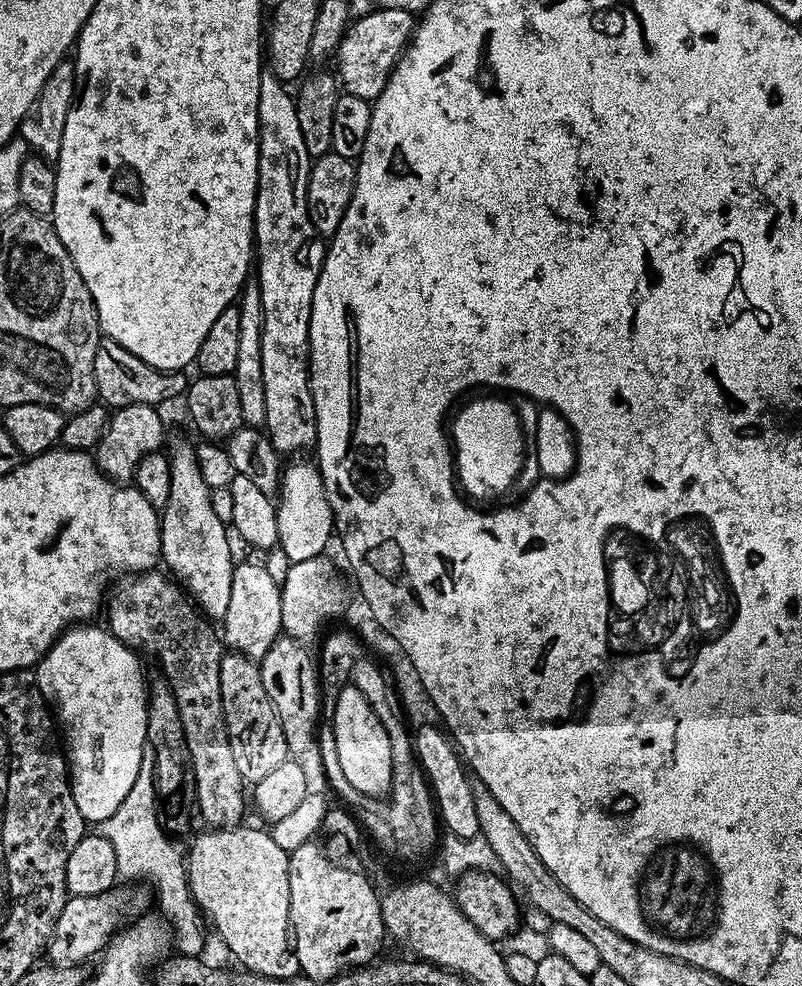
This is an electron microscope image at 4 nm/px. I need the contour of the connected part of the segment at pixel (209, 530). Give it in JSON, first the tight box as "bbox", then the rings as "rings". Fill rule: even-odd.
{"bbox":[160,440,235,620],"rings":[[[178,440],[168,449],[170,466],[170,491],[166,506],[161,511],[160,521],[160,548],[161,559],[168,566],[167,571],[171,577],[180,584],[189,594],[193,603],[200,609],[201,613],[209,619],[222,620],[228,609],[230,601],[230,588],[235,567],[232,560],[230,542],[226,536],[227,525],[221,522],[218,514],[214,514],[212,502],[212,491],[204,480],[199,470],[199,462],[195,453],[195,447]]]}

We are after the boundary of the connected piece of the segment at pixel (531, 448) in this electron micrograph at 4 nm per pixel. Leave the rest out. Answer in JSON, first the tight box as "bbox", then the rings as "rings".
{"bbox":[440,410,572,516],"rings":[[[450,410],[440,415],[440,436],[444,436],[444,452],[448,452],[448,480],[452,480],[452,496],[468,508],[468,512],[476,512],[476,516],[496,516],[496,512],[516,512],[540,484],[568,484],[572,472],[560,472],[560,476],[552,476],[552,472],[544,472],[544,464],[540,464],[540,436],[532,430],[522,431],[520,439],[520,464],[516,464],[516,472],[512,472],[512,480],[508,480],[508,488],[500,488],[500,492],[492,492],[492,496],[480,496],[480,492],[472,492],[468,484],[464,484],[464,472],[460,472],[460,440],[456,440],[456,424],[460,424],[460,411]]]}

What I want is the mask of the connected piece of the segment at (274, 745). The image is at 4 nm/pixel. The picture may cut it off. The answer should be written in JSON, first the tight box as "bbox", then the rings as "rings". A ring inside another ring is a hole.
{"bbox":[218,651,290,786],"rings":[[[234,651],[221,655],[218,686],[226,734],[230,738],[230,751],[234,754],[238,774],[249,785],[255,786],[281,762],[290,759],[286,734],[282,734],[282,722],[274,710],[274,702],[270,702],[270,694],[266,694],[266,686],[262,686],[259,663],[249,656]]]}

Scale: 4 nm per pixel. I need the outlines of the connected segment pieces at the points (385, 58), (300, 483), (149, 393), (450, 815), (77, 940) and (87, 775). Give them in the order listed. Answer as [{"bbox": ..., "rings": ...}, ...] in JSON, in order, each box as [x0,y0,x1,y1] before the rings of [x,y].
[{"bbox":[334,6,414,102],"rings":[[[391,6],[358,16],[349,23],[344,32],[334,57],[334,65],[336,64],[335,71],[343,91],[371,102],[382,94],[390,74],[396,69],[404,49],[410,43],[414,35],[414,16],[413,13]]]},{"bbox":[276,458,335,563],"rings":[[[304,458],[295,459],[295,460],[298,460],[296,462],[294,462],[295,460],[289,461],[288,463],[290,463],[290,464],[285,468],[285,470],[283,467],[283,470],[281,471],[281,474],[280,474],[280,481],[278,484],[278,499],[276,502],[278,536],[279,536],[278,546],[279,546],[280,550],[283,550],[285,556],[287,557],[286,560],[289,563],[292,563],[294,561],[306,561],[309,558],[314,558],[316,556],[323,555],[326,550],[324,548],[327,546],[330,538],[333,539],[334,531],[335,531],[335,520],[333,518],[333,510],[332,510],[332,507],[330,506],[329,499],[326,498],[325,483],[322,482],[319,467],[313,461],[310,461],[311,462],[310,463],[310,462],[306,462],[306,461],[300,460],[300,459],[304,459]]]},{"bbox":[94,337,190,410],"rings":[[[101,337],[98,350],[95,351],[94,358],[94,378],[96,393],[99,401],[117,410],[126,405],[148,405],[160,406],[172,398],[187,393],[190,378],[185,371],[162,372],[148,363],[142,362],[134,354],[130,354],[125,347],[113,339]]]},{"bbox":[414,724,480,838],"rings":[[[424,724],[414,732],[414,751],[417,761],[428,777],[428,787],[434,801],[441,825],[458,838],[474,838],[480,835],[478,822],[478,806],[473,781],[469,769],[462,759],[455,743],[446,735],[443,727],[435,728],[432,724]]]},{"bbox":[46,887,149,965],"rings":[[[113,887],[112,891],[103,892],[97,896],[69,896],[66,906],[62,906],[62,914],[58,914],[58,922],[54,922],[52,937],[48,940],[46,956],[47,959],[52,959],[49,961],[53,965],[81,965],[87,956],[94,955],[93,957],[95,957],[111,941],[118,925],[121,923],[119,920],[123,916],[132,918],[147,909],[144,907],[148,904],[149,893],[143,887],[120,887]]]},{"bbox":[34,626,148,822],"rings":[[[73,626],[67,632],[60,633],[52,649],[43,656],[34,671],[40,693],[50,705],[62,733],[74,806],[78,806],[86,822],[99,822],[110,818],[110,814],[114,814],[114,810],[126,802],[126,794],[130,794],[130,786],[134,786],[134,778],[138,778],[142,750],[148,743],[148,698],[146,676],[140,673],[141,657],[133,649],[127,648],[107,627],[88,627],[92,626]]]}]

